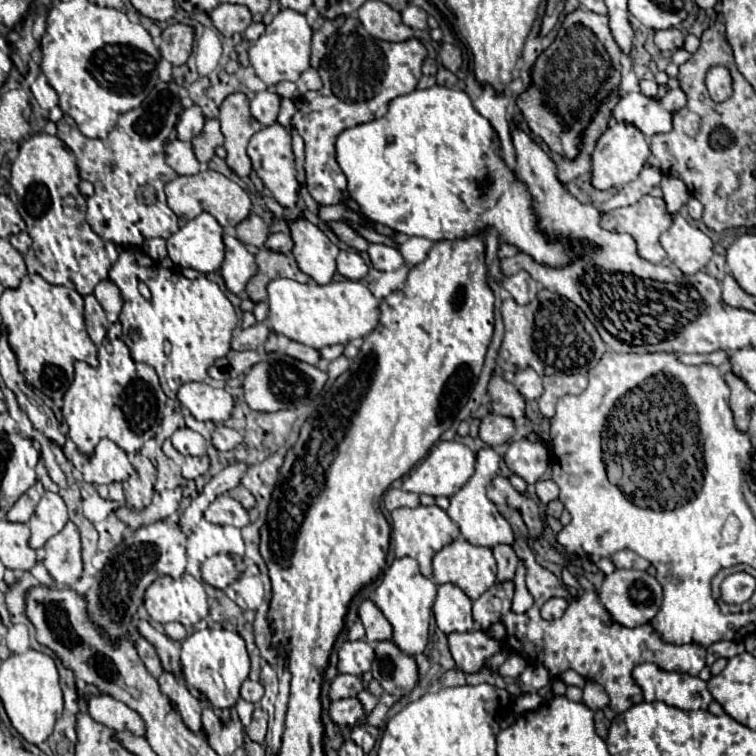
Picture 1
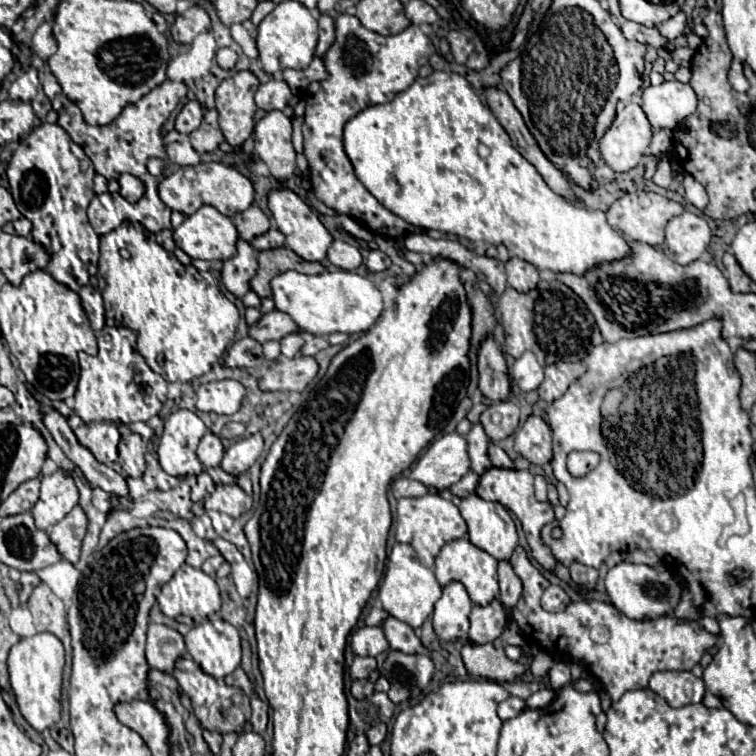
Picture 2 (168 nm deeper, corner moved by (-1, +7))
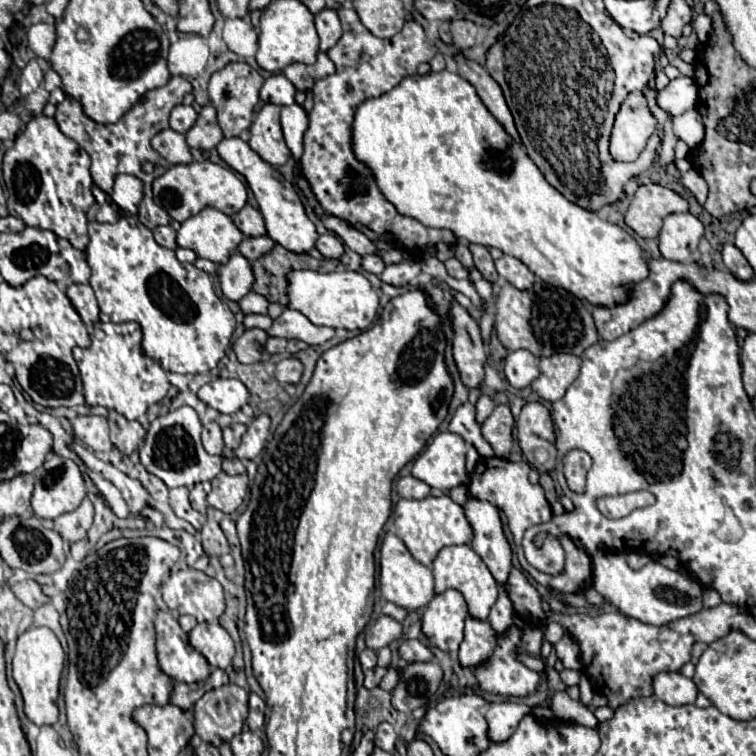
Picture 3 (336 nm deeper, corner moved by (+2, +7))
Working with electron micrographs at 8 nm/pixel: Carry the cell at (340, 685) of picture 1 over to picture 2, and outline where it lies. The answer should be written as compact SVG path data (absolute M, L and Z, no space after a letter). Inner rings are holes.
M356 656L352 666L350 666L350 674L352 674L354 680L368 678L374 668L376 668L376 658L372 658L372 656Z

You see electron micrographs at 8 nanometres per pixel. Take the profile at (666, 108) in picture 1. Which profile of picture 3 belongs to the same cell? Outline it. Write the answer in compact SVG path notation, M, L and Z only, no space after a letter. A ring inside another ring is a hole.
M679 76L671 80L663 90L657 92L657 104L671 116L681 116L683 112L695 108L697 104L697 84L689 76Z

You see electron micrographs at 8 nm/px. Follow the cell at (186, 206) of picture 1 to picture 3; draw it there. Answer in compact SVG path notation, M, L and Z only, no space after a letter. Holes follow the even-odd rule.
M209 160L171 166L163 176L159 176L153 182L153 196L155 196L157 206L161 206L163 210L167 210L167 214L173 220L177 220L177 222L183 222L191 214L195 214L195 196L201 202L201 210L207 206L211 206L211 208L221 210L227 216L239 212L247 204L247 188L237 178L237 174L231 172L229 168L213 164Z

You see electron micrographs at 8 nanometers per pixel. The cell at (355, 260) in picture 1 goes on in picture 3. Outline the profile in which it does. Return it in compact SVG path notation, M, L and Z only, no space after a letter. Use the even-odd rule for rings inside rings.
M333 234L319 236L315 248L317 248L325 258L335 258L335 260L339 260L339 258L345 254L343 242L341 242L337 236L333 236Z

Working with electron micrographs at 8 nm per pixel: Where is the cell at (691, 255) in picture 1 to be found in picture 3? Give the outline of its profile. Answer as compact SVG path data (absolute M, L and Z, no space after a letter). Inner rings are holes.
M689 212L669 214L659 232L659 250L663 258L687 262L703 238L703 224Z

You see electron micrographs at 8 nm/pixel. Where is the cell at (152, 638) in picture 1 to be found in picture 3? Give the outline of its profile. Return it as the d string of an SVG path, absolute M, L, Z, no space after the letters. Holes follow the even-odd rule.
M235 684L205 692L193 708L195 734L213 746L237 736L245 722L241 716L241 704L247 704L245 696L247 692Z

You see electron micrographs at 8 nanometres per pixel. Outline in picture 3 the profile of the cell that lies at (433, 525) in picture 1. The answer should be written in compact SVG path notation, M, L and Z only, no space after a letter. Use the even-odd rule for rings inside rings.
M427 496L423 500L399 500L395 504L395 534L405 542L409 552L415 560L419 560L425 566L431 566L437 552L445 546L453 544L469 544L473 530L463 514L463 508L455 504L449 496Z

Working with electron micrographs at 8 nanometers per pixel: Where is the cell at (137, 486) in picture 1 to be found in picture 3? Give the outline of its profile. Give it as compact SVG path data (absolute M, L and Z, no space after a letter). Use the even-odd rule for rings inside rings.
M113 410L109 412L109 428L111 428L111 442L123 456L131 456L145 440L145 430L139 422L129 422Z

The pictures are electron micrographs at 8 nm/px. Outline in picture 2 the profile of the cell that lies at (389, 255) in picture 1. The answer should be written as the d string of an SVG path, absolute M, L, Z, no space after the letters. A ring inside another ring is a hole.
M372 250L370 256L366 258L366 266L368 266L370 272L384 272L384 270L388 270L392 266L392 262L390 262L390 258L384 252Z

